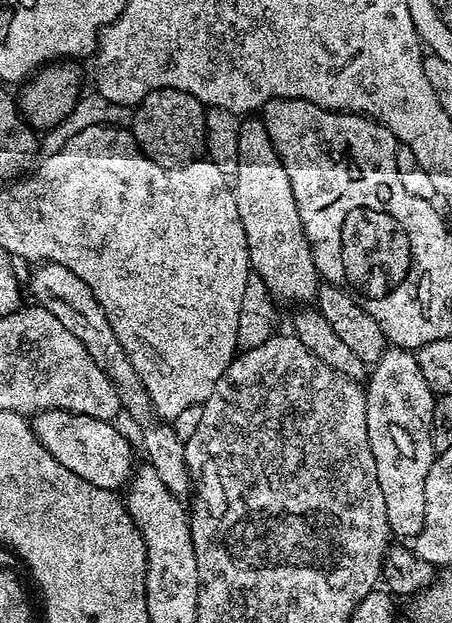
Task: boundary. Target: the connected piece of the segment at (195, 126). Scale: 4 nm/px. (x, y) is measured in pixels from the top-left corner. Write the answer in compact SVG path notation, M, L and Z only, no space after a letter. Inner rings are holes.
M163 87L135 104L131 112L130 130L140 150L151 159L184 161L203 148L205 110L205 104L198 102L190 93Z

